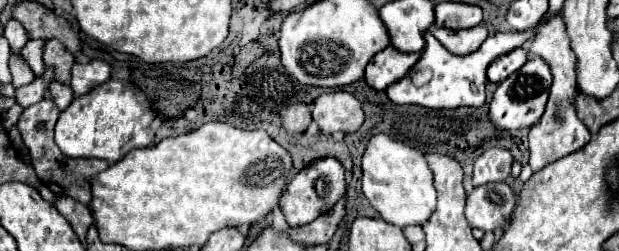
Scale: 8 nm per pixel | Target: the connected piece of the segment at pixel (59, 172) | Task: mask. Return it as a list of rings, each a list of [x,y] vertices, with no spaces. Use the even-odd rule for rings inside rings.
[[[44,99],[40,103],[34,103],[30,107],[26,107],[20,115],[18,121],[18,131],[22,135],[24,145],[30,151],[32,157],[32,167],[38,175],[38,179],[54,193],[54,195],[62,195],[62,197],[72,197],[84,205],[88,205],[88,201],[92,199],[90,193],[90,179],[94,175],[98,175],[100,171],[104,171],[110,163],[102,161],[102,159],[68,159],[60,153],[60,149],[54,145],[54,125],[58,121],[60,109],[56,109],[56,103],[52,99]]]

